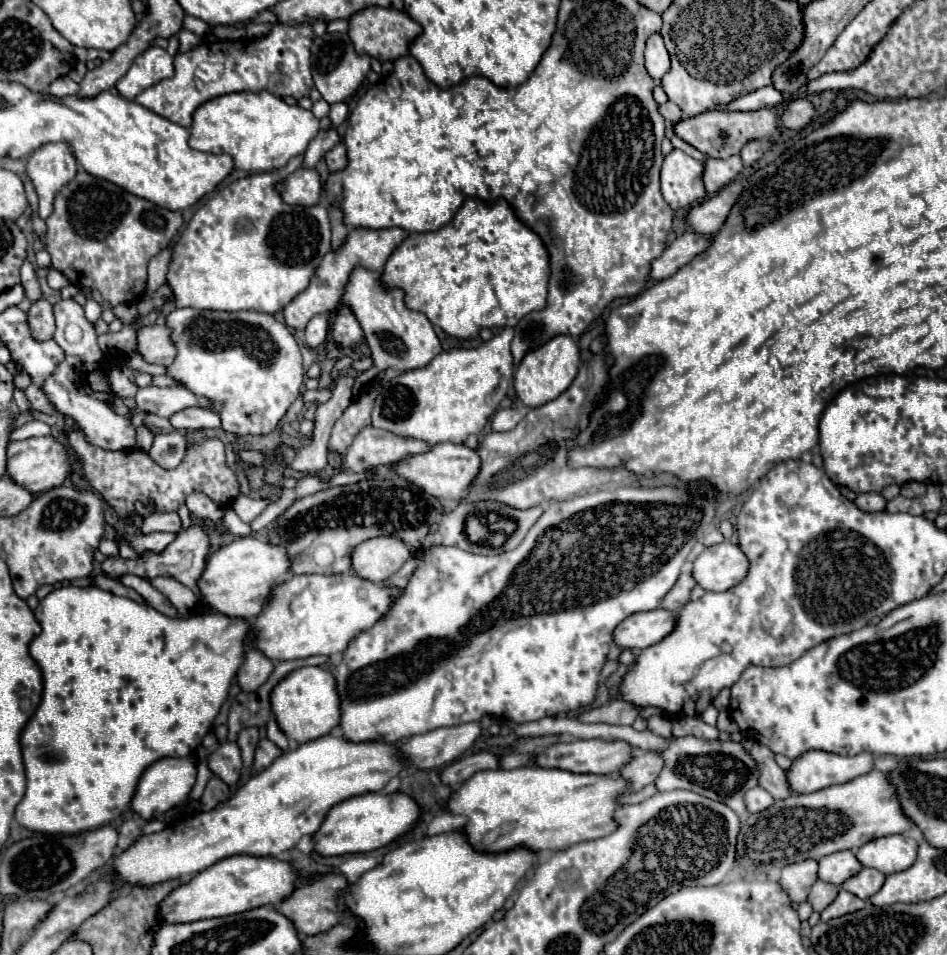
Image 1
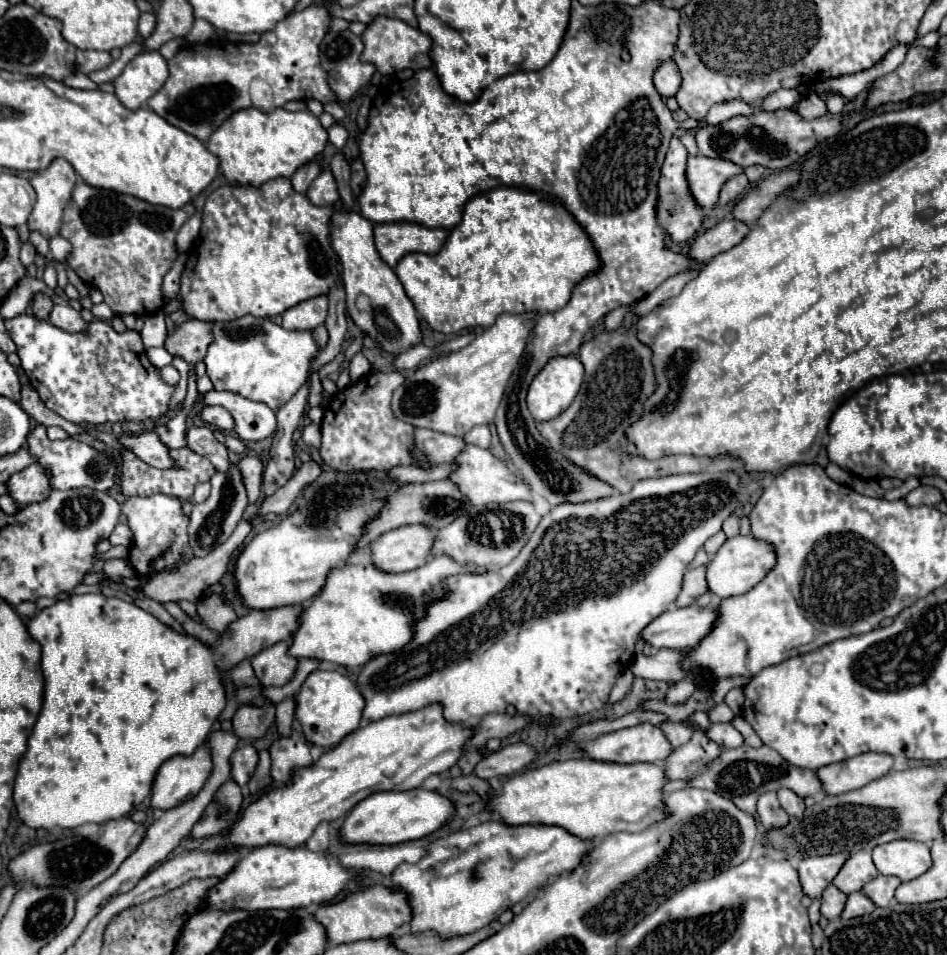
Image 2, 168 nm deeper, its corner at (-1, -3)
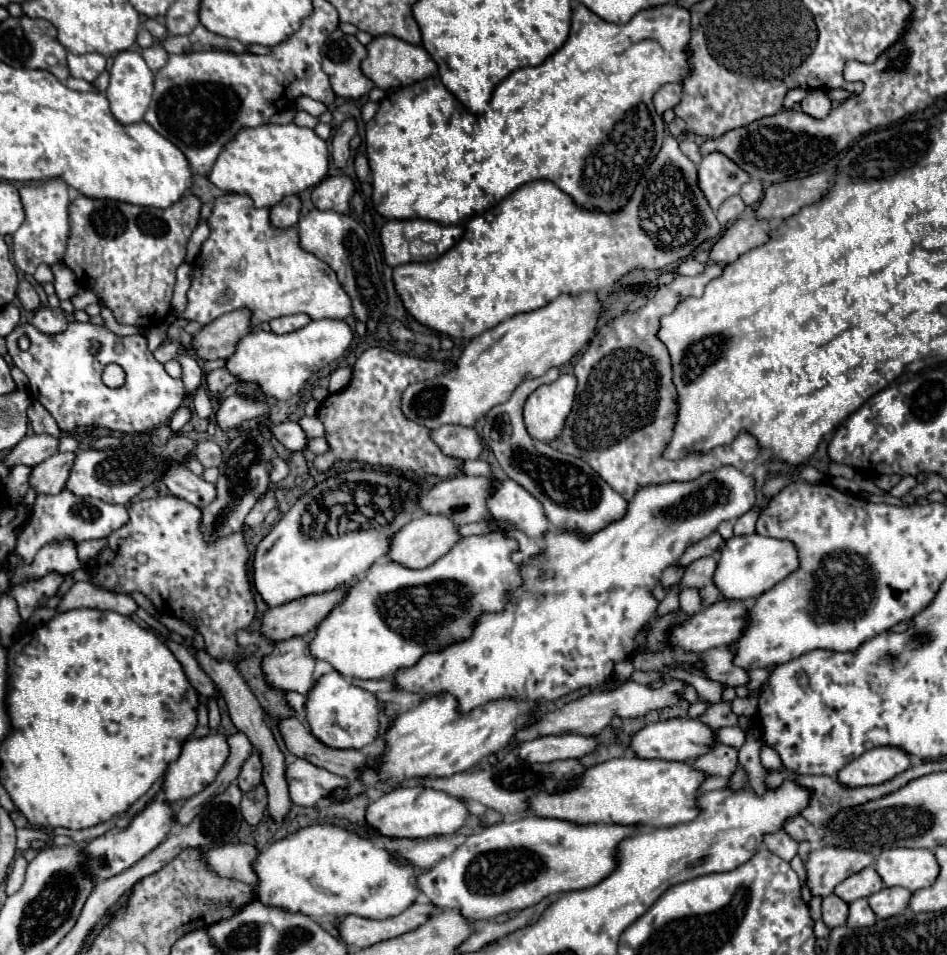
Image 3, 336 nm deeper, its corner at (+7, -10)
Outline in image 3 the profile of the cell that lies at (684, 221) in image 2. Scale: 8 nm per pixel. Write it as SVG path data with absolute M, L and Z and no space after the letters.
M669 136L657 154L657 160L643 174L633 198L621 212L611 216L587 212L575 206L575 202L553 182L529 182L483 214L469 218L461 240L437 260L397 266L393 270L393 284L405 310L423 326L451 338L475 338L497 326L497 322L503 322L513 314L537 310L561 294L577 296L587 290L605 290L633 268L663 270L689 256L701 242L719 238L719 234L721 224L697 186L695 164L679 150L677 140Z

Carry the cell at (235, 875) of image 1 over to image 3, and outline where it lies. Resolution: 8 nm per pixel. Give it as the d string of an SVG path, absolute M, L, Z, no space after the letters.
M331 824L309 826L289 838L273 842L261 850L257 862L253 862L253 870L257 870L259 878L257 886L253 886L257 902L311 918L323 914L337 918L357 914L383 920L403 912L417 896L413 880L419 870L395 864L393 856L385 850Z

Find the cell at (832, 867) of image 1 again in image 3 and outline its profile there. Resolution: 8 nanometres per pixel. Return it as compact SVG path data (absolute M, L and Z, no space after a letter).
M867 866L865 870L861 870L857 874L851 874L843 882L839 882L835 886L835 894L849 904L857 898L867 898L867 896L879 892L881 888L883 888L881 876L875 872L875 868Z

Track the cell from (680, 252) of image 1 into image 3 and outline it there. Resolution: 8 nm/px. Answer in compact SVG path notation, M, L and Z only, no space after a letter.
M739 218L713 244L713 248L709 250L709 258L713 262L721 262L721 264L735 262L741 254L745 254L751 248L757 248L763 242L767 242L769 228L771 226L763 220Z

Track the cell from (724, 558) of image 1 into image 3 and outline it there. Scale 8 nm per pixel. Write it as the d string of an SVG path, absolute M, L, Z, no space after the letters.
M759 534L749 536L733 536L725 540L725 544L719 550L719 562L717 562L717 574L713 574L713 582L717 582L717 588L721 590L725 600L741 600L749 602L781 582L787 574L791 574L797 568L797 552L795 546L787 540L777 538L765 538Z

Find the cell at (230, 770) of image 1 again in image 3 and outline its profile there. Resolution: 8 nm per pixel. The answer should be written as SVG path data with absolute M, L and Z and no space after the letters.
M253 752L253 754L243 762L241 774L237 776L237 786L239 786L243 792L249 792L249 790L255 788L259 782L261 782L261 760L259 760L259 754Z

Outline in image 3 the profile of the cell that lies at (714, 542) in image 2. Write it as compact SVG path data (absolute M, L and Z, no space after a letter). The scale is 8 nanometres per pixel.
M713 532L711 536L707 536L707 538L699 540L697 544L691 544L691 546L685 550L685 554L681 556L679 564L681 564L681 566L689 566L689 564L691 564L691 562L695 562L697 558L713 556L713 554L719 550L719 546L721 546L721 544L723 544L723 538L721 538L717 532Z

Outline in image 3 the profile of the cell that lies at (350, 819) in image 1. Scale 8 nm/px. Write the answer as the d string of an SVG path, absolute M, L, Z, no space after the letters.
M421 784L395 788L393 792L371 802L365 812L367 824L387 838L431 838L439 834L453 834L465 824L465 816L467 808L463 800Z

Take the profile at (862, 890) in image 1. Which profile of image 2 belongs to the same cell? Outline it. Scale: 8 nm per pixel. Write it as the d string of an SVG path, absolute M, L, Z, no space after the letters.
M879 875L877 879L869 881L861 891L877 905L877 907L887 907L895 895L895 889L901 885L899 877L885 877Z

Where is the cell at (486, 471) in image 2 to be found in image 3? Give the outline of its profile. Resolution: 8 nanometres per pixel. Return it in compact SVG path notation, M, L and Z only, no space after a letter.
M505 478L505 482L497 486L497 494L489 498L489 512L493 518L517 526L529 538L541 538L549 528L541 502L509 478Z

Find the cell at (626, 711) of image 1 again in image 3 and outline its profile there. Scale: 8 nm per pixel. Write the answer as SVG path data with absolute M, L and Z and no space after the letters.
M725 702L711 704L697 720L703 722L705 726L713 728L713 730L717 730L717 728L721 728L721 726L739 726L737 716L731 712L731 706L725 704Z

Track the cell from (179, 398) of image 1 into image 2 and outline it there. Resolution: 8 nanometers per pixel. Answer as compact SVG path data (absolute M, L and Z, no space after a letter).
M209 391L205 393L205 403L229 409L235 419L235 433L245 441L259 441L277 431L275 411L265 403L255 403L229 391Z

